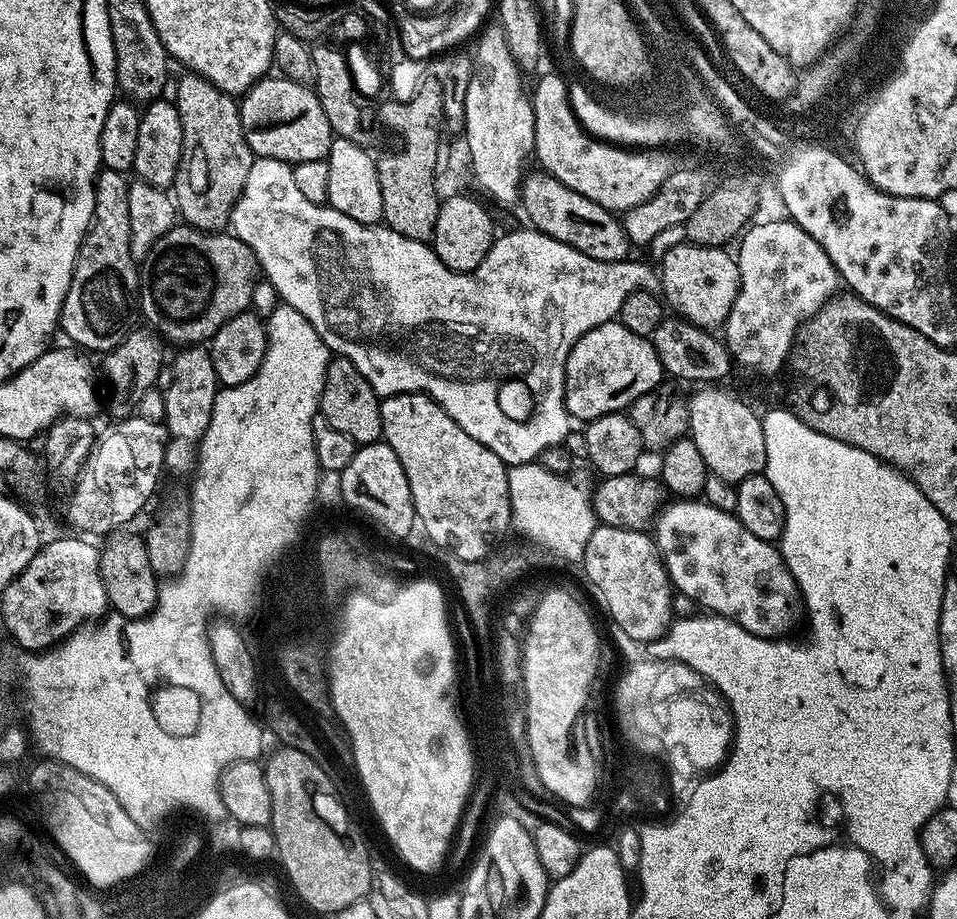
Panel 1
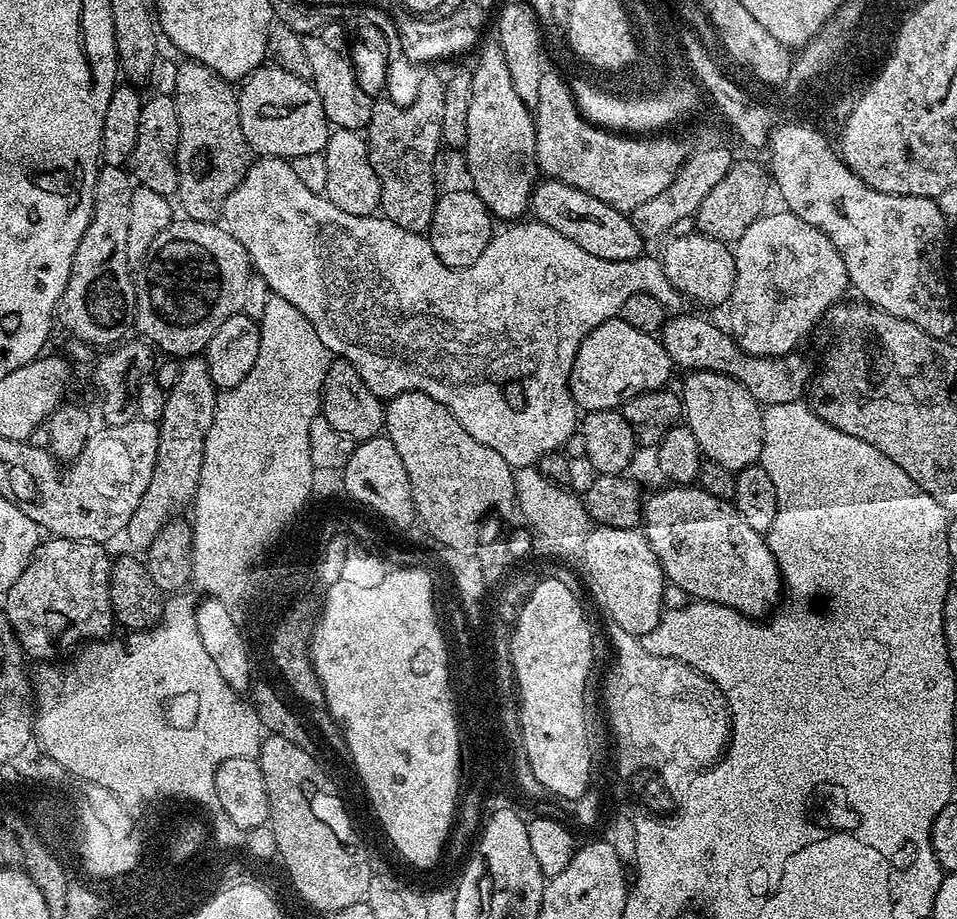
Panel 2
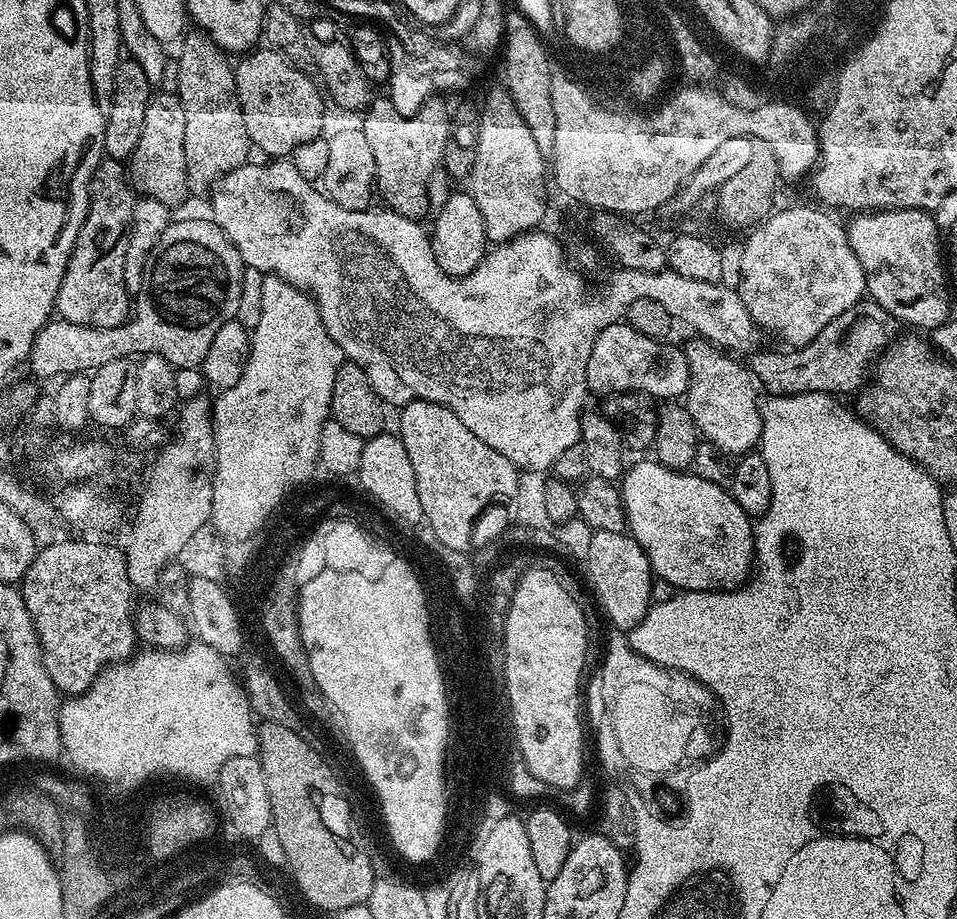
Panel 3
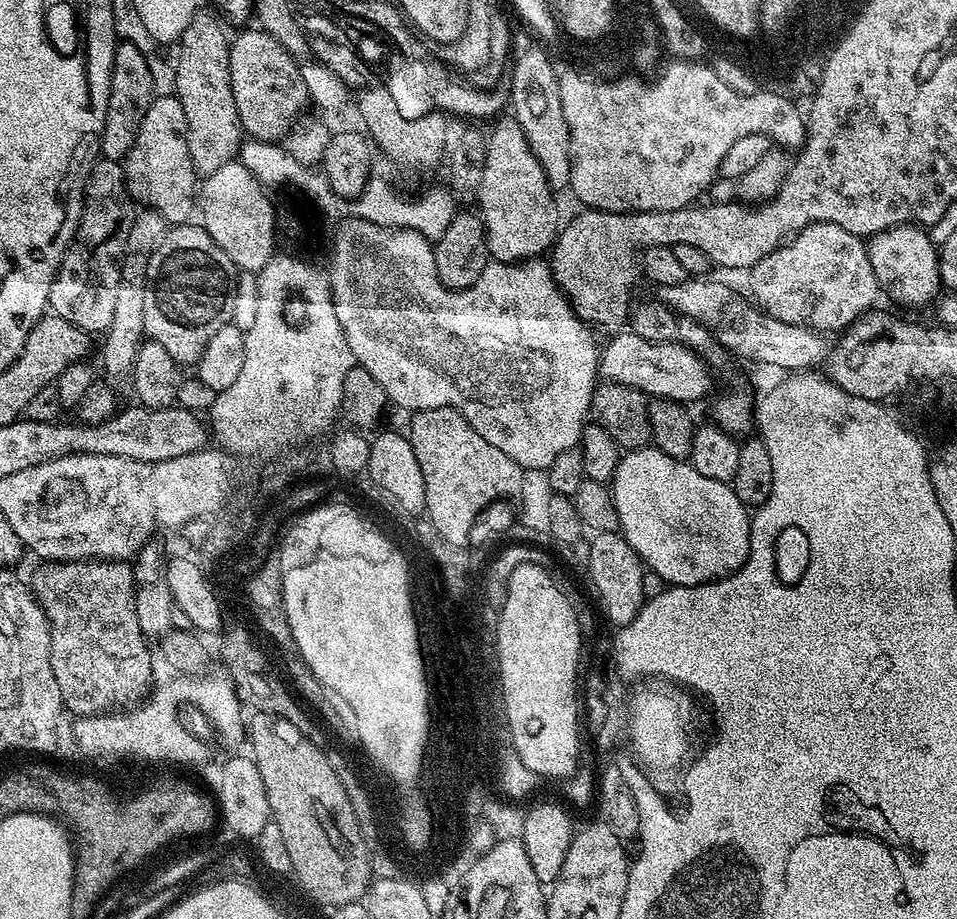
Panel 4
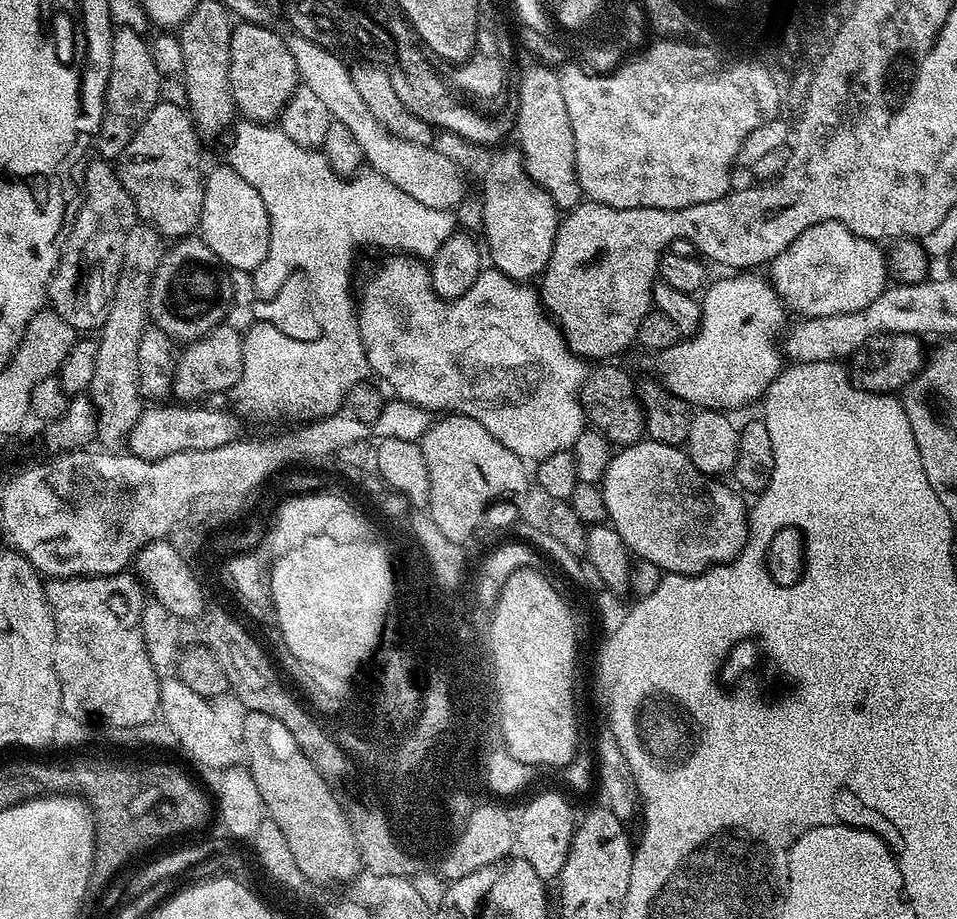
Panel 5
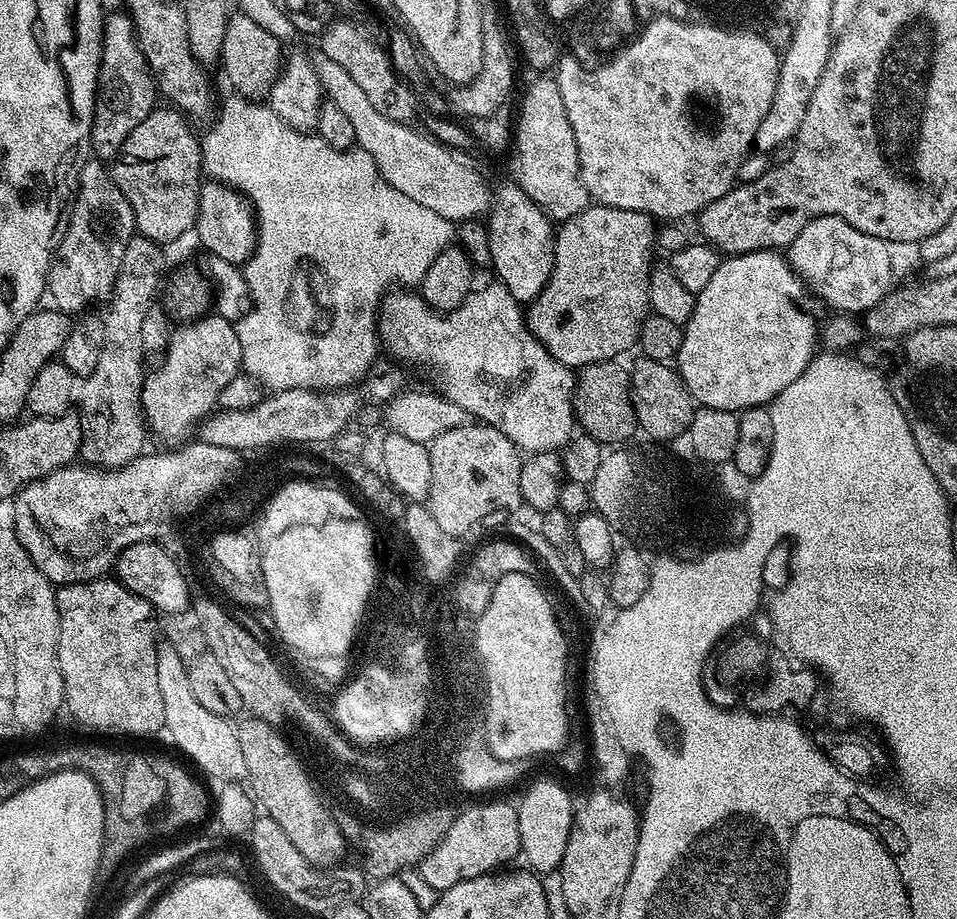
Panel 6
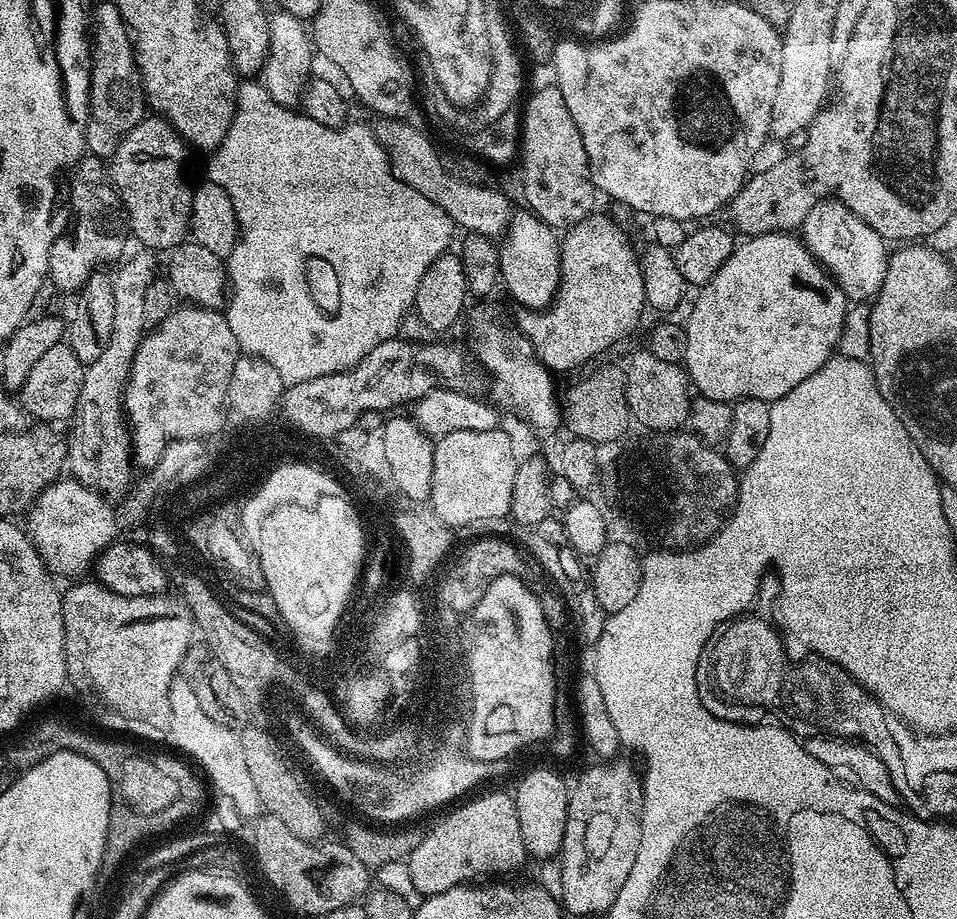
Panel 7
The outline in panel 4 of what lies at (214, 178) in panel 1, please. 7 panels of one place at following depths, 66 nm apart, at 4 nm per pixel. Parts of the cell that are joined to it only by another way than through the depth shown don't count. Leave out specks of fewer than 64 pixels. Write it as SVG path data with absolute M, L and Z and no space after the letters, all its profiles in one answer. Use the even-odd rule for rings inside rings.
M197 10L193 14L190 24L179 38L180 53L174 57L177 74L175 96L182 102L182 110L186 110L186 142L190 146L192 165L201 177L214 174L214 170L226 166L226 162L237 159L240 155L240 145L246 136L240 126L238 106L234 106L234 90L230 86L230 32L228 36L227 30L220 22L221 17L215 11L212 12Z

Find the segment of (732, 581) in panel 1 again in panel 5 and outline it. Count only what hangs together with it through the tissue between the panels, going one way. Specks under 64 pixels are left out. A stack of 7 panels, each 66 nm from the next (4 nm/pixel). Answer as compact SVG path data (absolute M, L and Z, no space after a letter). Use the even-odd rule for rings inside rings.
M645 438L639 440L636 444L623 445L623 447L611 457L608 469L605 470L602 479L604 505L608 511L606 517L607 523L619 534L622 542L628 547L629 553L631 553L633 557L653 563L654 566L658 566L664 574L673 572L674 574L682 574L683 576L696 576L700 572L714 567L715 564L729 564L731 560L744 549L748 541L749 505L747 503L744 505L743 498L745 499L745 497L741 495L731 483L728 483L728 485L723 484L724 482L723 479L713 478L697 472L694 462L691 461L685 449L675 444L663 444L657 440Z

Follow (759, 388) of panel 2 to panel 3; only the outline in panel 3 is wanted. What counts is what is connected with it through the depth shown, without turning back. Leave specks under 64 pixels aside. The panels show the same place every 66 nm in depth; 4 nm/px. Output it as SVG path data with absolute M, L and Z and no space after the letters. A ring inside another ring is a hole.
M861 302L853 311L842 314L834 322L830 322L830 326L826 326L826 330L822 330L822 334L818 334L818 338L811 340L806 347L784 350L788 352L761 351L751 357L750 368L758 377L759 387L763 391L765 388L768 391L767 395L772 398L798 396L807 392L837 394L836 392L857 391L856 393L859 393L869 379L870 369L881 359L885 349L897 339L896 328L898 329L897 321L884 312L882 306L878 306L875 302Z

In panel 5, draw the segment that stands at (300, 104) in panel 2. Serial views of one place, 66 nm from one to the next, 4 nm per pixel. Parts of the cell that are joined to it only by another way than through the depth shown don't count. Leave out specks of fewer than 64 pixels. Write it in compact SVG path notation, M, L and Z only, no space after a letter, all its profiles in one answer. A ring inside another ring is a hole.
M237 23L232 29L230 38L230 90L236 103L236 111L243 119L257 122L272 122L280 115L280 111L289 98L296 92L298 77L294 57L287 49L284 36L265 24Z

